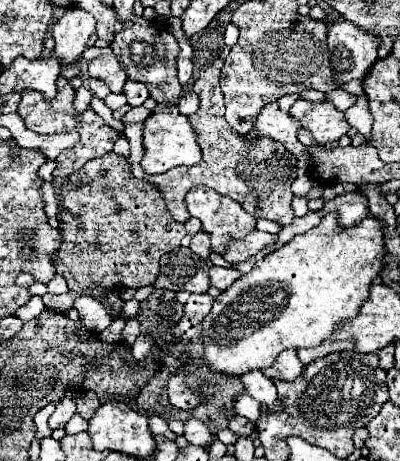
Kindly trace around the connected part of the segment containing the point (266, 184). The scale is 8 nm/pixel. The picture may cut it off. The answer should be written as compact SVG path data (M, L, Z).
M215 58L193 76L193 92L201 98L201 106L193 116L189 116L189 122L193 124L197 132L197 142L201 144L201 162L195 166L179 166L165 174L149 176L147 180L161 192L167 212L173 216L173 220L181 224L185 224L191 217L184 200L185 194L195 186L211 186L215 192L239 202L243 210L253 214L255 218L267 218L281 226L289 224L293 220L291 184L297 178L297 158L285 148L285 144L273 138L263 136L257 142L249 142L227 124L227 120L223 118L225 104L219 86L223 64L223 58Z

